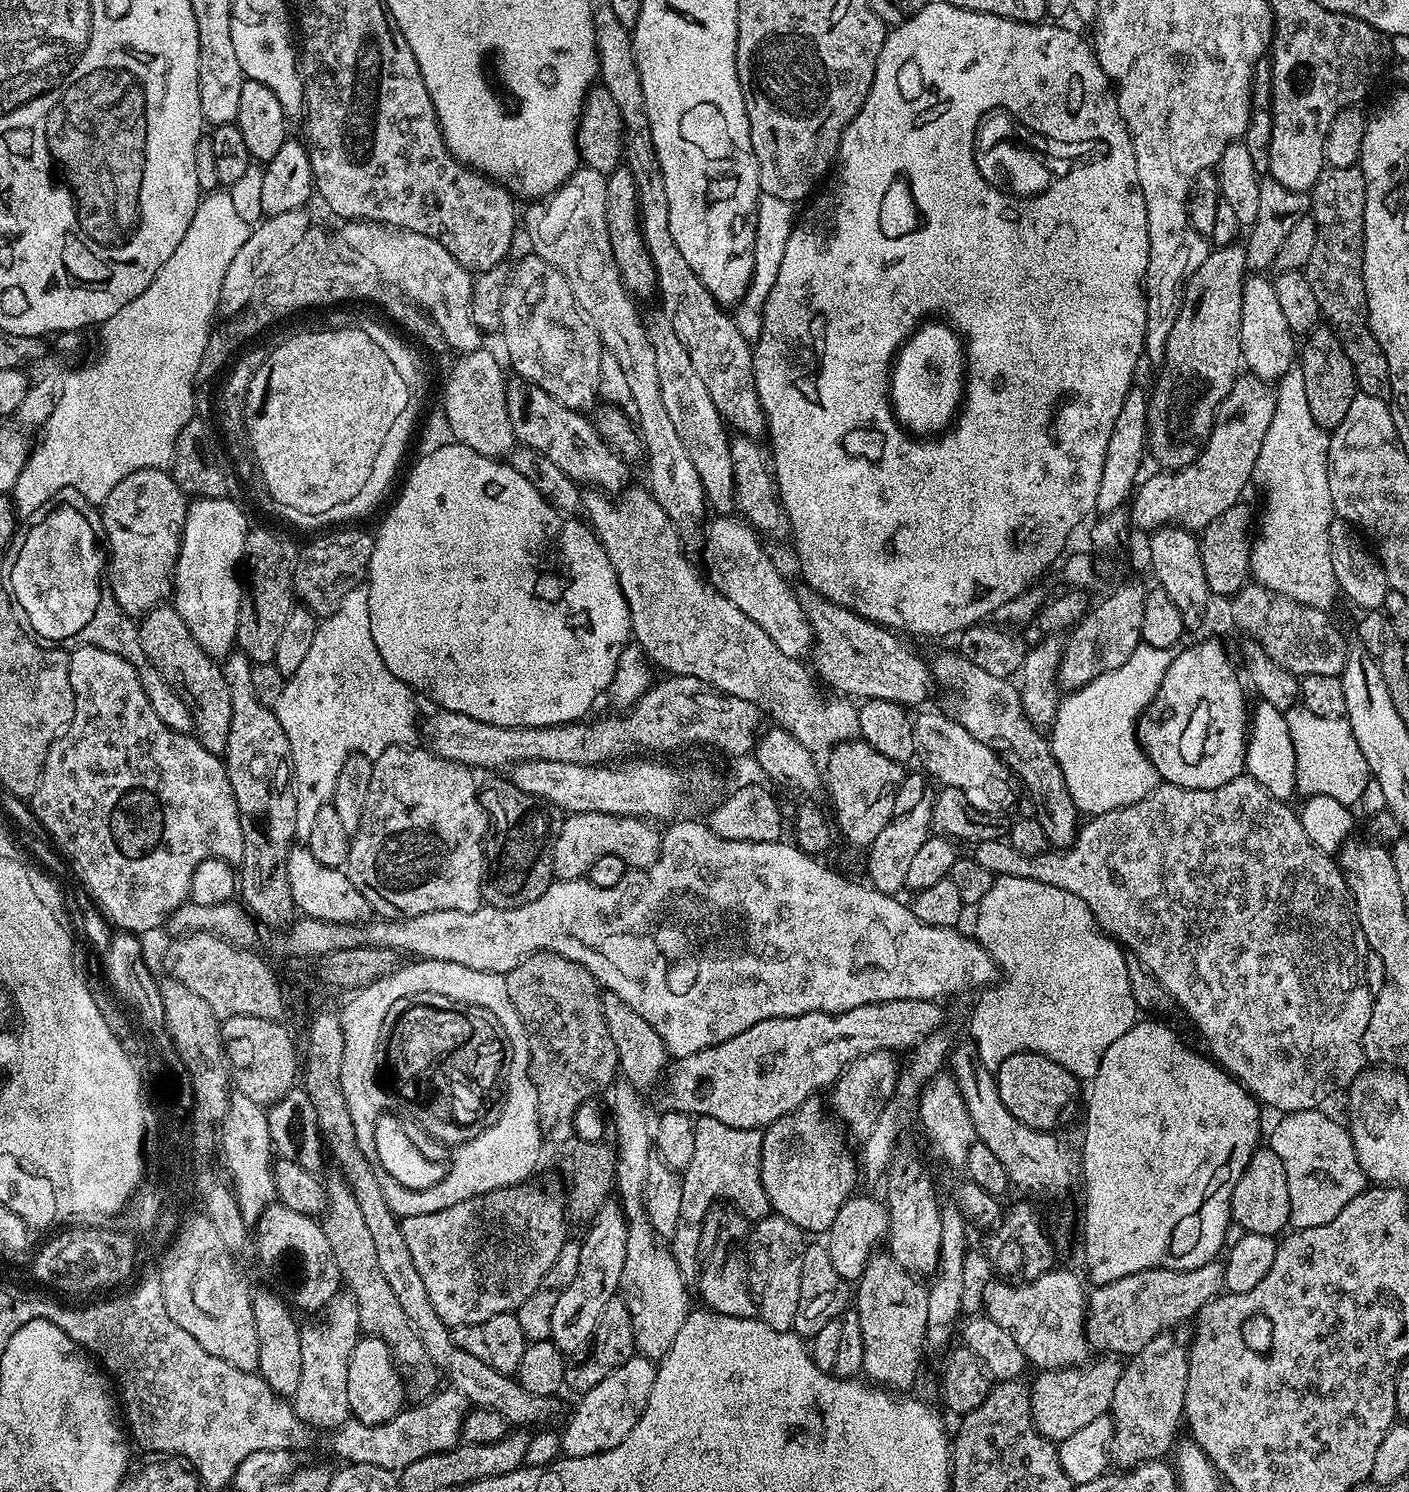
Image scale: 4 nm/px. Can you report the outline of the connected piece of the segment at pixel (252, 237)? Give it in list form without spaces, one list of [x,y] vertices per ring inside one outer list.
[[[304,208],[298,210],[286,210],[286,214],[274,214],[261,219],[249,231],[246,242],[242,242],[242,250],[230,262],[226,268],[226,278],[222,280],[222,294],[220,295],[219,315],[224,318],[237,316],[241,310],[252,301],[252,295],[263,285],[268,276],[281,262],[302,242],[302,238],[308,233],[310,221]]]

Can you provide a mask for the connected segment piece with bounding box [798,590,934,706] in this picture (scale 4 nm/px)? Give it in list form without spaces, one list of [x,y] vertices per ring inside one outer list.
[[[804,590],[798,597],[812,624],[811,667],[819,679],[821,676],[832,687],[829,689],[833,693],[845,698],[890,700],[905,706],[920,704],[927,698],[928,691],[934,688],[929,661],[915,656],[893,629],[858,616],[818,592]]]

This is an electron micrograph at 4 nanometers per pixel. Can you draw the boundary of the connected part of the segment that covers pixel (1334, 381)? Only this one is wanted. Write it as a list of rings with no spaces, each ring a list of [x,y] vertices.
[[[1318,326],[1309,331],[1306,346],[1301,347],[1298,363],[1303,368],[1305,395],[1309,411],[1314,416],[1318,426],[1325,430],[1336,428],[1346,418],[1346,411],[1350,410],[1350,403],[1357,394],[1356,379],[1353,364],[1346,352],[1342,350],[1331,328]]]

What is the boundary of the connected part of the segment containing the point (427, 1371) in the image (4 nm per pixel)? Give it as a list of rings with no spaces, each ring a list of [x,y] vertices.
[[[333,1174],[324,1184],[324,1196],[328,1199],[328,1207],[322,1213],[322,1225],[327,1241],[338,1264],[341,1278],[346,1282],[347,1291],[352,1293],[354,1302],[358,1302],[358,1322],[361,1333],[378,1336],[390,1350],[396,1367],[406,1385],[406,1392],[413,1401],[423,1402],[437,1391],[438,1373],[432,1365],[430,1354],[426,1354],[426,1346],[414,1334],[414,1326],[406,1318],[402,1306],[394,1290],[390,1290],[390,1282],[382,1274],[378,1266],[378,1257],[370,1229],[366,1227],[366,1218],[362,1218],[362,1209],[354,1198],[351,1186],[339,1174]]]

